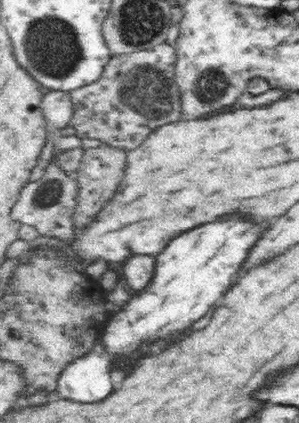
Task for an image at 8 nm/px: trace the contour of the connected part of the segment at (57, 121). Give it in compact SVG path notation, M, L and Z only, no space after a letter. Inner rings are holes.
M52 90L42 98L41 110L50 128L57 132L71 126L75 107L71 94Z

